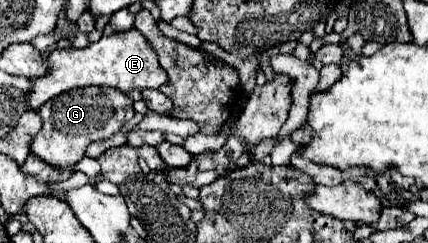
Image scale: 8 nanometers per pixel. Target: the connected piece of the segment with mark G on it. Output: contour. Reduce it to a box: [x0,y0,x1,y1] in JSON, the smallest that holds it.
[31,86,135,168]

